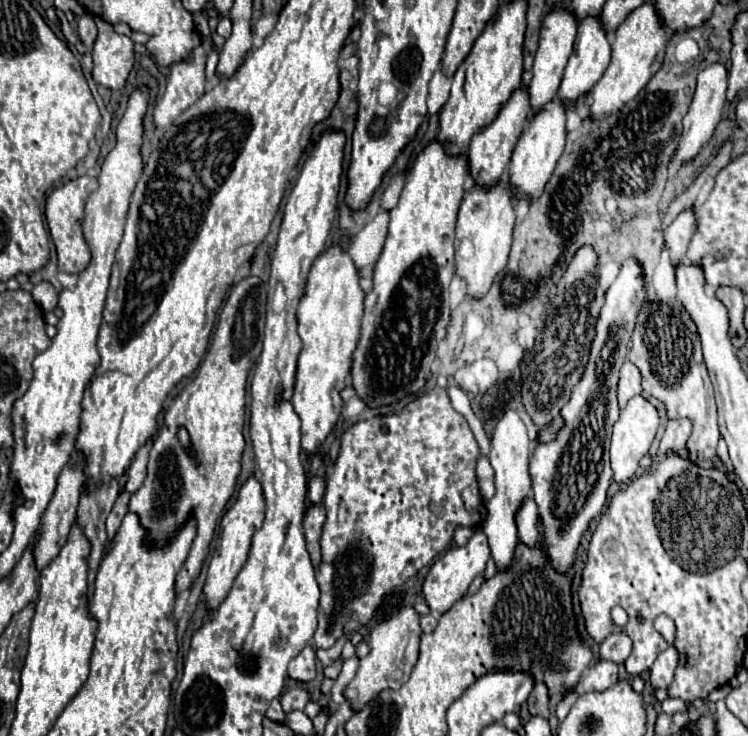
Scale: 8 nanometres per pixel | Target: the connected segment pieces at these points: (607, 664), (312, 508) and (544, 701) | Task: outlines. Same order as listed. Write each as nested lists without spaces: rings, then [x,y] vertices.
[[[597,661],[581,677],[581,691],[605,691],[617,683],[617,665],[613,661]]]
[[[307,503],[303,527],[305,527],[305,539],[307,539],[307,551],[311,555],[311,563],[317,567],[321,563],[321,547],[319,547],[319,537],[321,529],[325,523],[327,511],[323,503]]]
[[[535,685],[533,693],[531,693],[529,699],[527,699],[529,713],[547,719],[547,717],[549,717],[549,709],[547,709],[547,705],[549,705],[549,699],[547,699],[547,691],[545,691],[545,687],[543,687],[543,685]]]

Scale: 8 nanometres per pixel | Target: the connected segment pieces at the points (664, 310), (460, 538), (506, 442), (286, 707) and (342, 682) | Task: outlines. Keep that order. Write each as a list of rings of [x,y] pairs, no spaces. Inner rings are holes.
[[[679,299],[643,303],[637,315],[629,359],[641,369],[643,391],[649,391],[653,397],[665,403],[669,419],[689,417],[693,421],[687,451],[699,459],[717,457],[715,447],[719,441],[719,427],[713,385],[703,363],[697,327]]]
[[[459,527],[457,531],[455,531],[455,543],[457,543],[458,546],[464,546],[467,544],[473,533],[477,530],[482,530],[482,527],[472,527],[472,528],[466,528],[466,527]]]
[[[507,409],[495,425],[493,437],[491,437],[491,467],[495,471],[495,487],[497,493],[493,499],[487,501],[487,517],[483,521],[483,533],[489,537],[491,555],[499,569],[507,567],[513,559],[513,549],[519,541],[517,525],[515,525],[515,513],[521,507],[523,499],[531,491],[531,477],[529,477],[529,453],[531,453],[531,441],[527,435],[527,427],[517,415],[517,411]]]
[[[295,687],[295,689],[289,689],[287,693],[281,695],[281,705],[283,705],[283,711],[289,713],[293,709],[305,709],[305,705],[311,701],[311,693],[303,687]]]
[[[351,657],[351,659],[347,659],[347,661],[343,663],[343,669],[341,669],[341,673],[339,673],[337,681],[335,681],[335,689],[333,689],[335,695],[339,695],[339,693],[343,691],[343,687],[345,687],[345,685],[355,677],[355,671],[357,671],[358,665],[358,657]]]

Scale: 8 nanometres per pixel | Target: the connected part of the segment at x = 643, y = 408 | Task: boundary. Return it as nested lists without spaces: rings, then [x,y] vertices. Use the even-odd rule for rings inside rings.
[[[643,395],[633,397],[627,403],[627,407],[621,411],[619,421],[613,425],[613,439],[611,439],[611,467],[615,473],[613,479],[617,483],[629,481],[635,475],[635,471],[639,467],[639,459],[643,455],[647,455],[647,451],[655,439],[657,427],[659,427],[659,413]]]

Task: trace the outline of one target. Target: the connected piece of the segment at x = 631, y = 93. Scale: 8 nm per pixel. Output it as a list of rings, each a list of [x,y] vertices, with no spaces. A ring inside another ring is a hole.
[[[647,1],[645,5],[633,9],[633,13],[629,13],[629,17],[615,31],[615,43],[611,45],[613,49],[611,63],[591,91],[593,93],[591,115],[595,119],[601,119],[609,113],[619,111],[621,105],[631,101],[647,85],[647,81],[659,71],[667,43],[669,43],[669,31],[665,29],[653,1]]]

